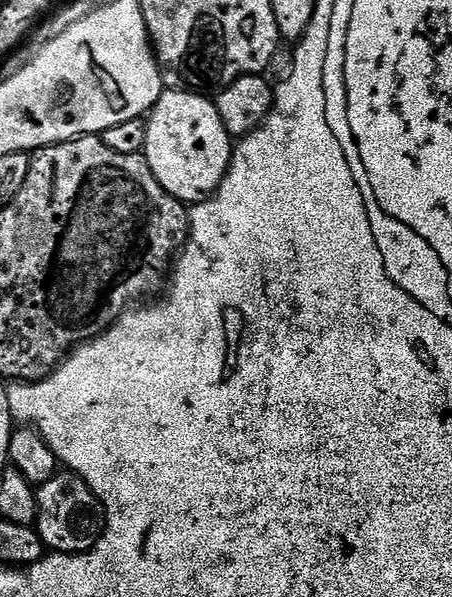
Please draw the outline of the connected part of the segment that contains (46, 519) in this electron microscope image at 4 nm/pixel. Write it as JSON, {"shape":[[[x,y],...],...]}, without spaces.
{"shape":[[[75,470],[57,471],[56,475],[42,482],[36,488],[36,501],[38,518],[34,527],[49,553],[69,556],[75,552],[89,552],[104,535],[104,507],[94,490],[90,490],[88,483]]]}

